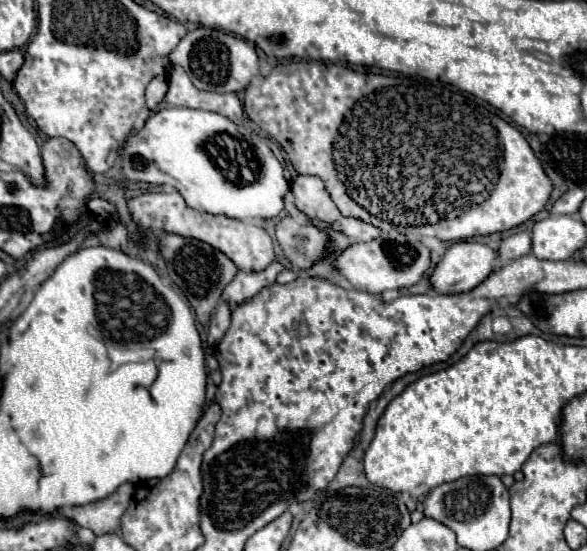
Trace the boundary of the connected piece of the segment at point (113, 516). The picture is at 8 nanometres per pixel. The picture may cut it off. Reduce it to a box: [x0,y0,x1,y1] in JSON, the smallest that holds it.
[69,483,135,535]

